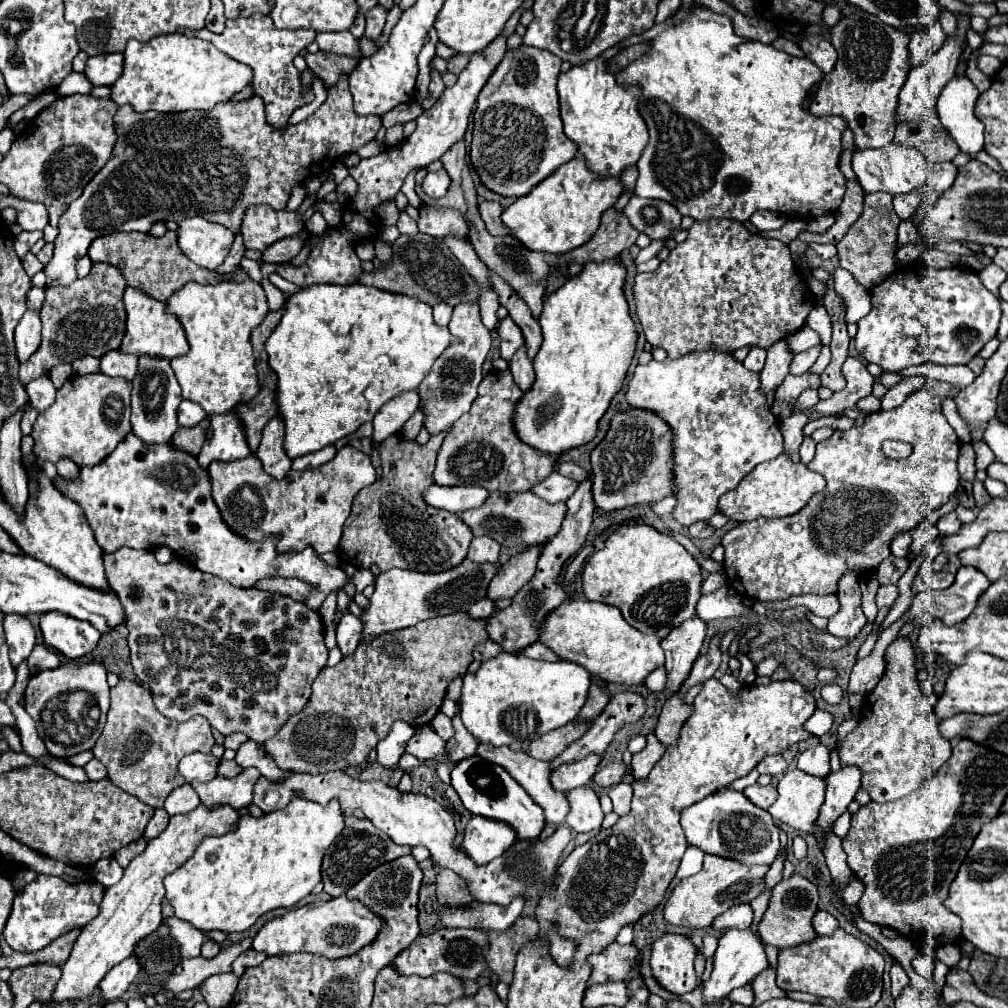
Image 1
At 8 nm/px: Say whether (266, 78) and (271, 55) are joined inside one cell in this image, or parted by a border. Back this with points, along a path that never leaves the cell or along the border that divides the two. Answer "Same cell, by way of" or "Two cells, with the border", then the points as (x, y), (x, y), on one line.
Same cell, by way of (264, 71)

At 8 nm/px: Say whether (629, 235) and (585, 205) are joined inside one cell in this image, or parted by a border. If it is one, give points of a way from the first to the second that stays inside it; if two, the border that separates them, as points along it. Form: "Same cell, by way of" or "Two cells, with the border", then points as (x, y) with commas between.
Two cells, with the border (545, 254), (562, 256), (586, 244), (598, 230), (602, 215), (608, 209), (613, 208)

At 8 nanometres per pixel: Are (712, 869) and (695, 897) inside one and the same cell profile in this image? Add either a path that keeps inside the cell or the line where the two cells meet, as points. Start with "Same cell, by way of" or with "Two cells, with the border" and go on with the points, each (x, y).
Same cell, by way of (703, 885)

